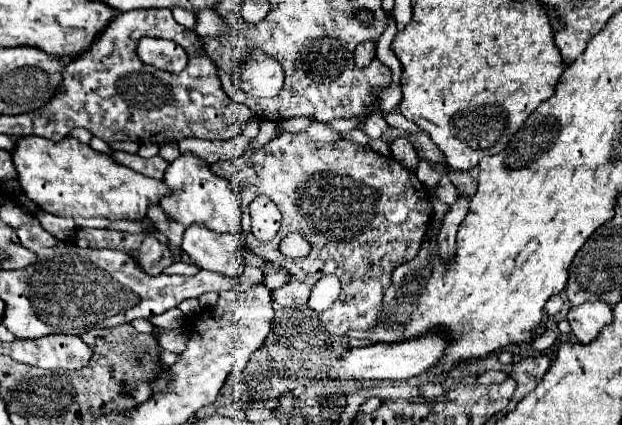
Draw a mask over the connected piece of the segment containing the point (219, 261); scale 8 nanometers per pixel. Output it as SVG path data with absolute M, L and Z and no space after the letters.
M191 224L185 228L181 248L203 270L221 272L233 278L245 268L243 246L233 234L217 234L209 232L209 228L201 228L201 224Z

